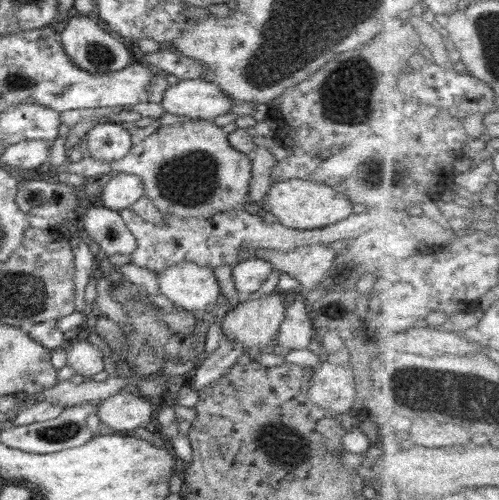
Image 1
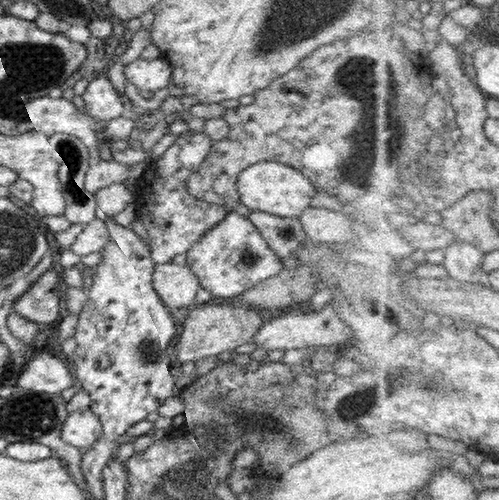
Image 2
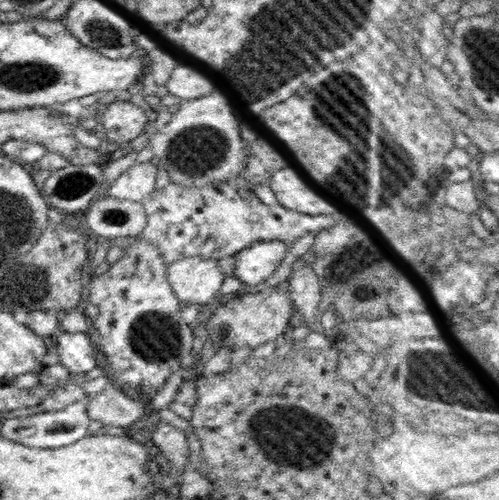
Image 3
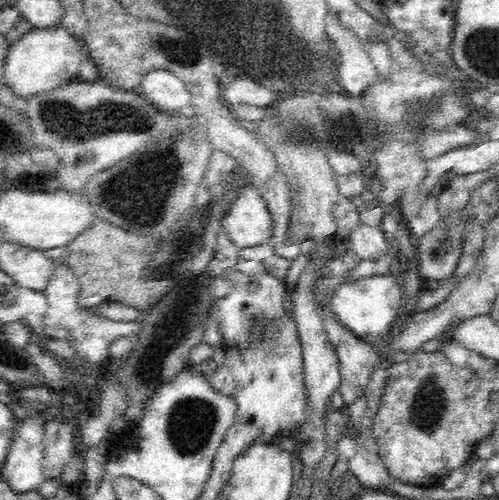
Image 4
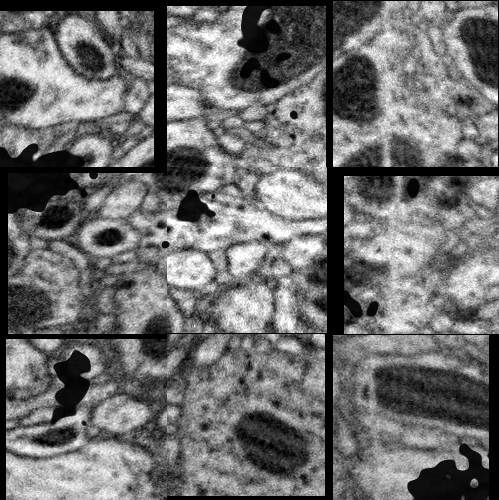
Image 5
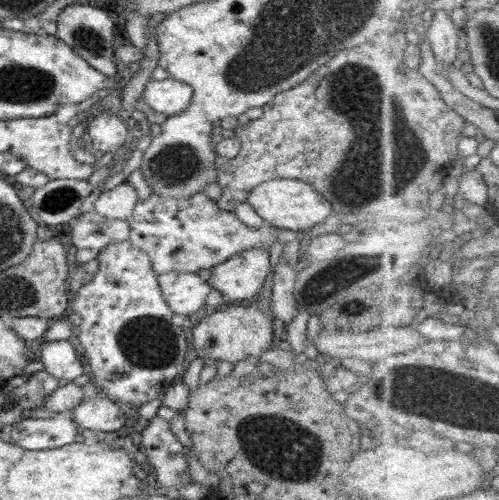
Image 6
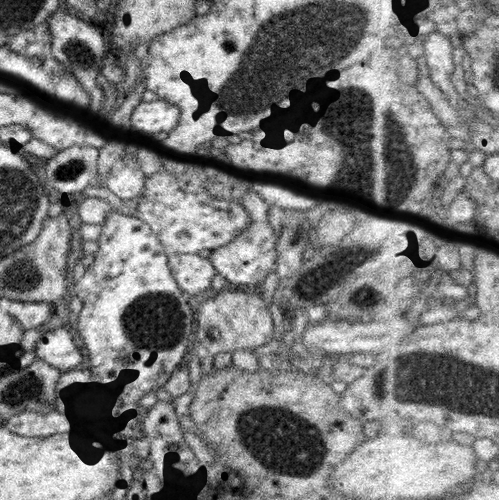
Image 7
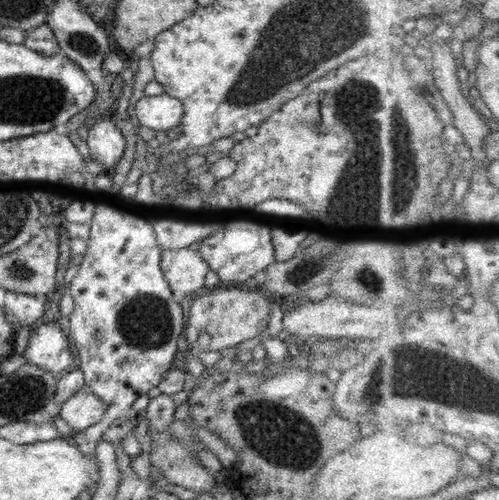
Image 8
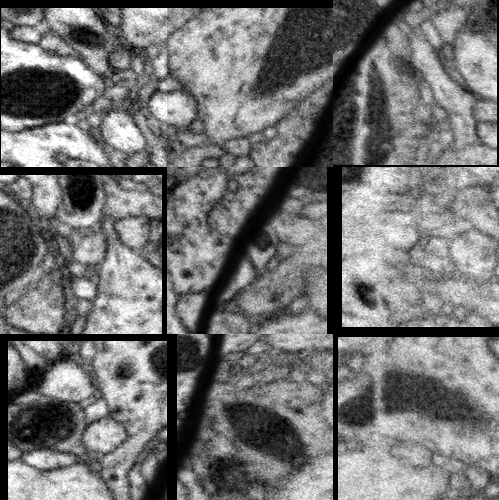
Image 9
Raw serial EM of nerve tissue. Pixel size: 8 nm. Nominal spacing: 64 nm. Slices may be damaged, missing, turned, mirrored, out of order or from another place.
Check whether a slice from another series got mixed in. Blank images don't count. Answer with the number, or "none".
4

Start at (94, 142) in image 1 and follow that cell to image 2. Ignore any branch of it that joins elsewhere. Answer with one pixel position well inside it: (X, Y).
(101, 102)

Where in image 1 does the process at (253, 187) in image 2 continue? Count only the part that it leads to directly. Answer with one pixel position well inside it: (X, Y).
(298, 204)

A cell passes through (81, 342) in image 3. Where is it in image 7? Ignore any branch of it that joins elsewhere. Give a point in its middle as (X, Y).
(56, 347)

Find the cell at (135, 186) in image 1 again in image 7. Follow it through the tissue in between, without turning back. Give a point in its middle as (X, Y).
(126, 182)

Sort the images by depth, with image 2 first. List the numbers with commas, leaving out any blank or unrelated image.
2, 9, 8, 7, 6, 3, 5, 1

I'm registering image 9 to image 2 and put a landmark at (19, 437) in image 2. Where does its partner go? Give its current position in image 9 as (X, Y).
(37, 445)

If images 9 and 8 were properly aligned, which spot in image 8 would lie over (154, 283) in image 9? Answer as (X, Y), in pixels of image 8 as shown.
(137, 234)

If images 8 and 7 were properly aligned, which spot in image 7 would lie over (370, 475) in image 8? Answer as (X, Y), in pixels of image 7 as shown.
(373, 477)

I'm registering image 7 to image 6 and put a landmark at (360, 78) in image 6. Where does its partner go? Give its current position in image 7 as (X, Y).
(351, 101)

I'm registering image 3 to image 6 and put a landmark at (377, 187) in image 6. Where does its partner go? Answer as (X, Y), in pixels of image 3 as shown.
(363, 200)

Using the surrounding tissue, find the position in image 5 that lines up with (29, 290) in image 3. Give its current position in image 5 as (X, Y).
(26, 309)

